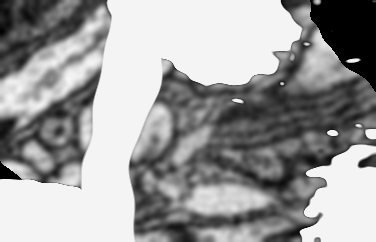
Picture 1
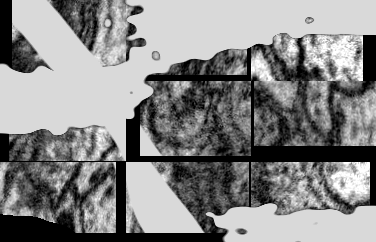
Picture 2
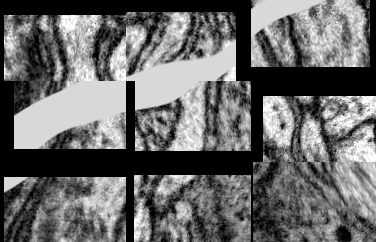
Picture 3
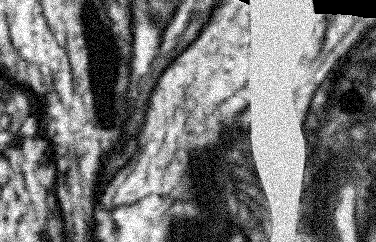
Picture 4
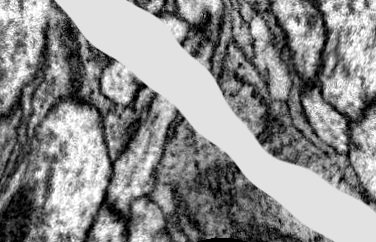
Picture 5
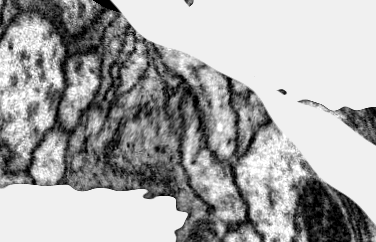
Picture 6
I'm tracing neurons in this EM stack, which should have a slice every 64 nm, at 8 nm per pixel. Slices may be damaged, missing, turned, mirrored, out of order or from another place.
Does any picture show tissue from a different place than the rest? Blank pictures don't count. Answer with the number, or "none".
4

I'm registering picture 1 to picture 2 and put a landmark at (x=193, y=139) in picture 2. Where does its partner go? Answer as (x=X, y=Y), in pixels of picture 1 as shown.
(x=224, y=99)

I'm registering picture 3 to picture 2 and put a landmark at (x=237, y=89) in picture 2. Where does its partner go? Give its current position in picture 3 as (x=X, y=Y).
(x=226, y=104)

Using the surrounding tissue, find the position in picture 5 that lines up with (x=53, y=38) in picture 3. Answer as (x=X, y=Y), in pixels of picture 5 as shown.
(x=48, y=57)

